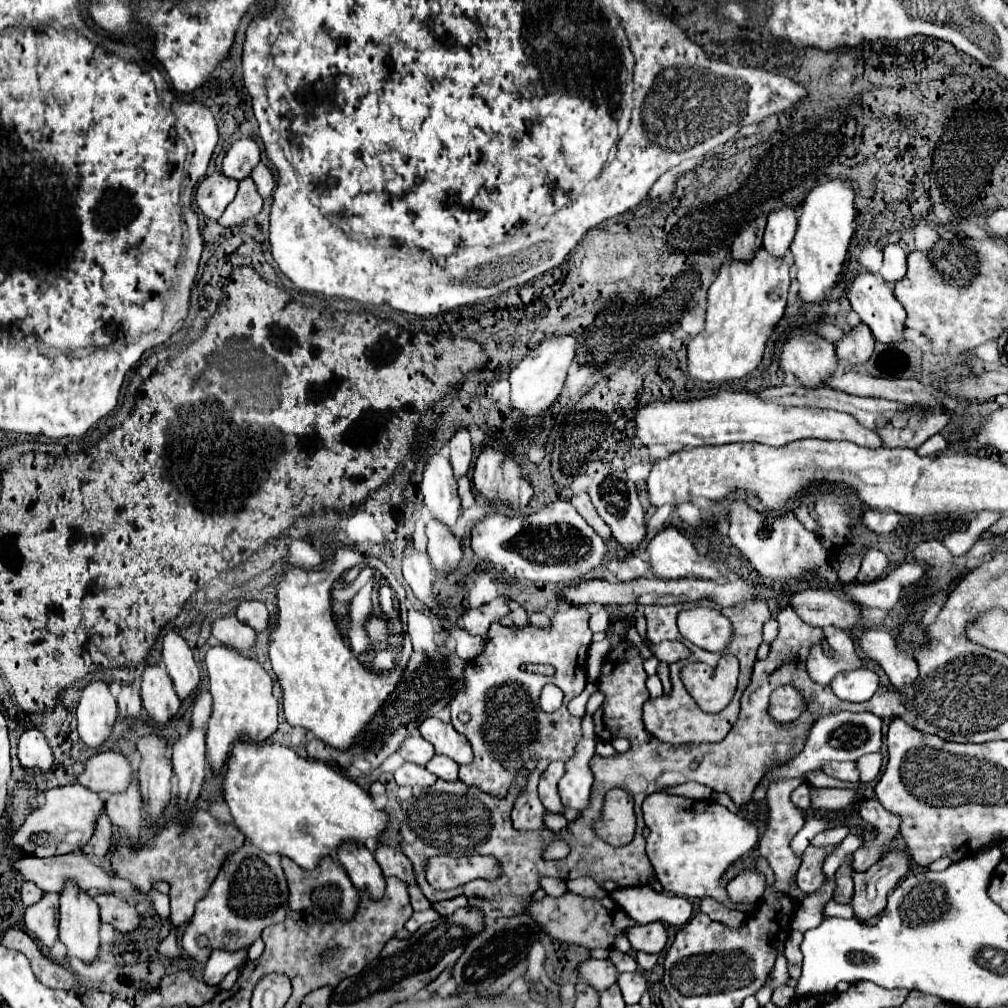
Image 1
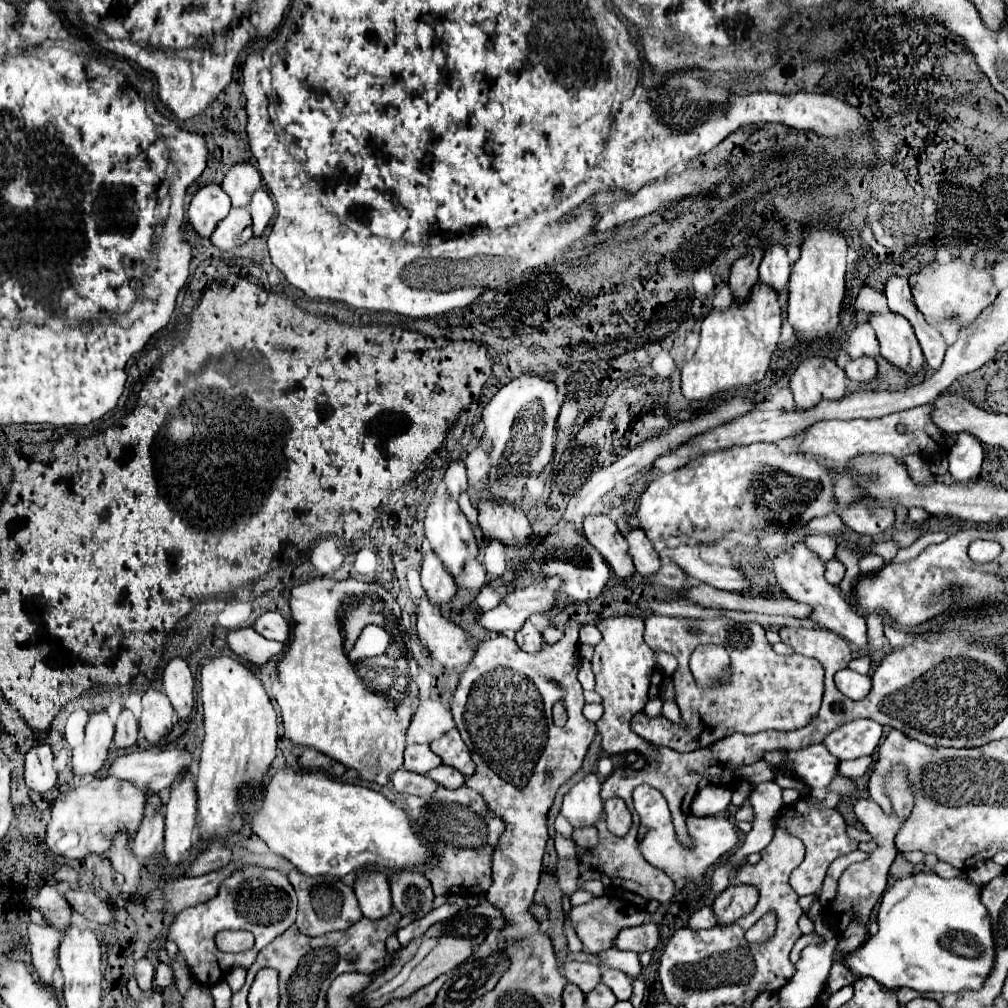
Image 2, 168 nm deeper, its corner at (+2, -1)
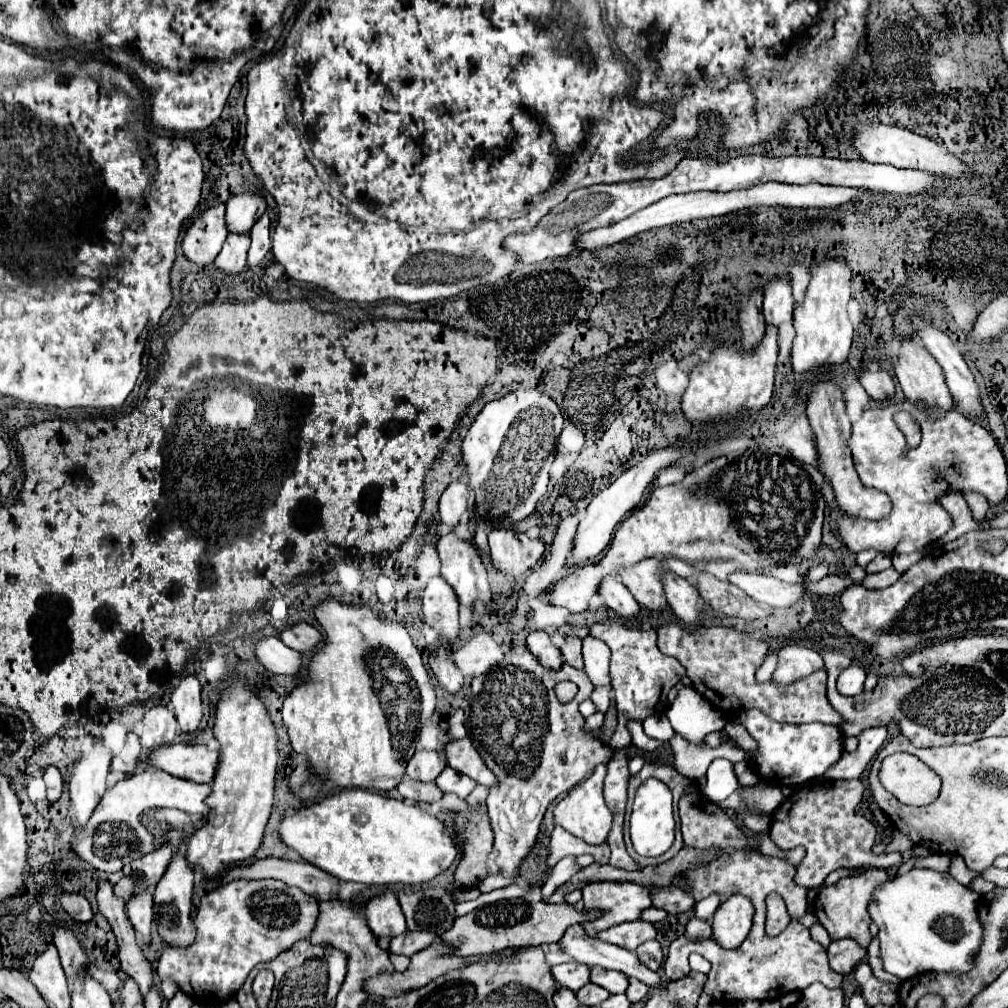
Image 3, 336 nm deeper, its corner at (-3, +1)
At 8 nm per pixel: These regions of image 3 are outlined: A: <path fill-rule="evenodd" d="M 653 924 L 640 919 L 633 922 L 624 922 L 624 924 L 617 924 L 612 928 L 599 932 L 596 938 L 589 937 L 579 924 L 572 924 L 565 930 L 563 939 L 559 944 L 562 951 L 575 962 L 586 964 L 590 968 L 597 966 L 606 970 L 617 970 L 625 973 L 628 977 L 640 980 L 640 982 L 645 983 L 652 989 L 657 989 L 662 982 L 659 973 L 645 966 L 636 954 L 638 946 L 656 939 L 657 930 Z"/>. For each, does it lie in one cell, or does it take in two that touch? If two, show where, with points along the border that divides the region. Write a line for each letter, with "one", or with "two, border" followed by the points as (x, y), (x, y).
A: two, border (596, 938), (598, 937), (603, 941), (635, 951)

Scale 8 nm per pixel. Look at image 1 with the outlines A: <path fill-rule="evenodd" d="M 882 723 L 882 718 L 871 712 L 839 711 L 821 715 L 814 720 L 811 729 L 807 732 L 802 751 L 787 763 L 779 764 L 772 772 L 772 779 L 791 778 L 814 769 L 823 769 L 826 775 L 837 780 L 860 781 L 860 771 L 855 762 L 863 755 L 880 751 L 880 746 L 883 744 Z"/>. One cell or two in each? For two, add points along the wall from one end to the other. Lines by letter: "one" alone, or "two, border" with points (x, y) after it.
A: two, border (854, 762), (831, 761), (827, 762), (823, 768)

